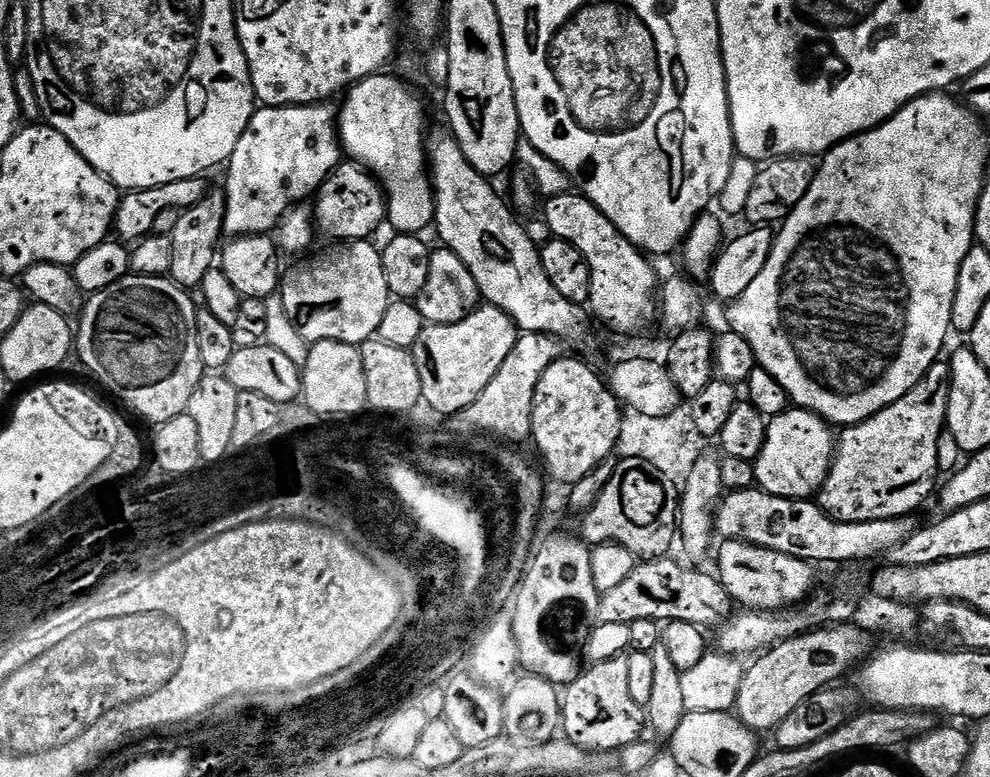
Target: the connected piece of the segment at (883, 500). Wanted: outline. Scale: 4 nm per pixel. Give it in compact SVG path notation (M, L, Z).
M938 362L920 379L918 386L910 390L898 402L886 406L878 414L860 424L854 424L839 433L836 455L826 482L818 493L818 503L827 516L838 522L874 522L875 520L896 520L900 516L919 513L919 508L928 500L928 495L937 487L938 438L946 431L948 403L952 369L947 363Z

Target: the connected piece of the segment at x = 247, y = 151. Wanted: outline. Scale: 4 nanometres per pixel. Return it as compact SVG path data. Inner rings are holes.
M321 102L288 108L257 107L226 165L228 181L222 191L226 206L224 232L229 237L271 233L290 206L319 192L324 179L340 167L338 112L330 105Z

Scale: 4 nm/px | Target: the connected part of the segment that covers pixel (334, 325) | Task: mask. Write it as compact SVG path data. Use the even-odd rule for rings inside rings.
M371 239L337 243L335 246L332 246L336 248L328 248L325 252L318 253L317 256L309 255L307 258L304 258L309 258L309 260L304 260L301 264L294 265L289 272L287 269L287 271L283 273L278 293L282 298L282 302L285 306L285 312L289 316L290 322L293 323L293 326L298 330L298 334L300 334L309 345L317 344L323 340L333 340L334 342L355 344L359 346L365 344L367 340L373 339L373 337L379 333L380 327L382 326L382 314L386 314L386 310L388 309L390 303L390 293L388 287L386 286L386 270L382 270L382 258L380 257L381 249L379 247L375 248L372 243L373 241Z

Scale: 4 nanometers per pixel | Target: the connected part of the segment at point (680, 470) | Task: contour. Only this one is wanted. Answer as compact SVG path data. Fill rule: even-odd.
M681 406L666 414L666 418L650 418L647 414L638 414L638 410L628 408L620 418L620 437L616 447L621 457L642 458L663 476L682 482L690 470L694 470L694 462L705 455L704 444L705 437L700 436L698 426L694 426L691 407Z

